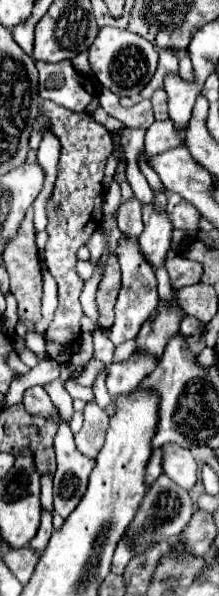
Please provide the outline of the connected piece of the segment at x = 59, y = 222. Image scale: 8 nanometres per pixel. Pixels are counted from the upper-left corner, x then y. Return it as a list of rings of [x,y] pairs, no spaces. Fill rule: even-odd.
[[[43,100],[41,114],[49,118],[49,130],[57,136],[61,144],[61,156],[57,164],[59,170],[57,184],[47,206],[49,242],[45,246],[47,270],[51,272],[51,276],[59,286],[59,306],[45,338],[49,342],[71,346],[81,336],[81,318],[83,318],[83,310],[79,304],[83,282],[75,272],[77,250],[89,242],[91,234],[99,228],[99,222],[103,220],[103,170],[107,158],[111,156],[113,144],[109,130],[97,124],[87,112],[67,112],[67,108],[51,100]]]

